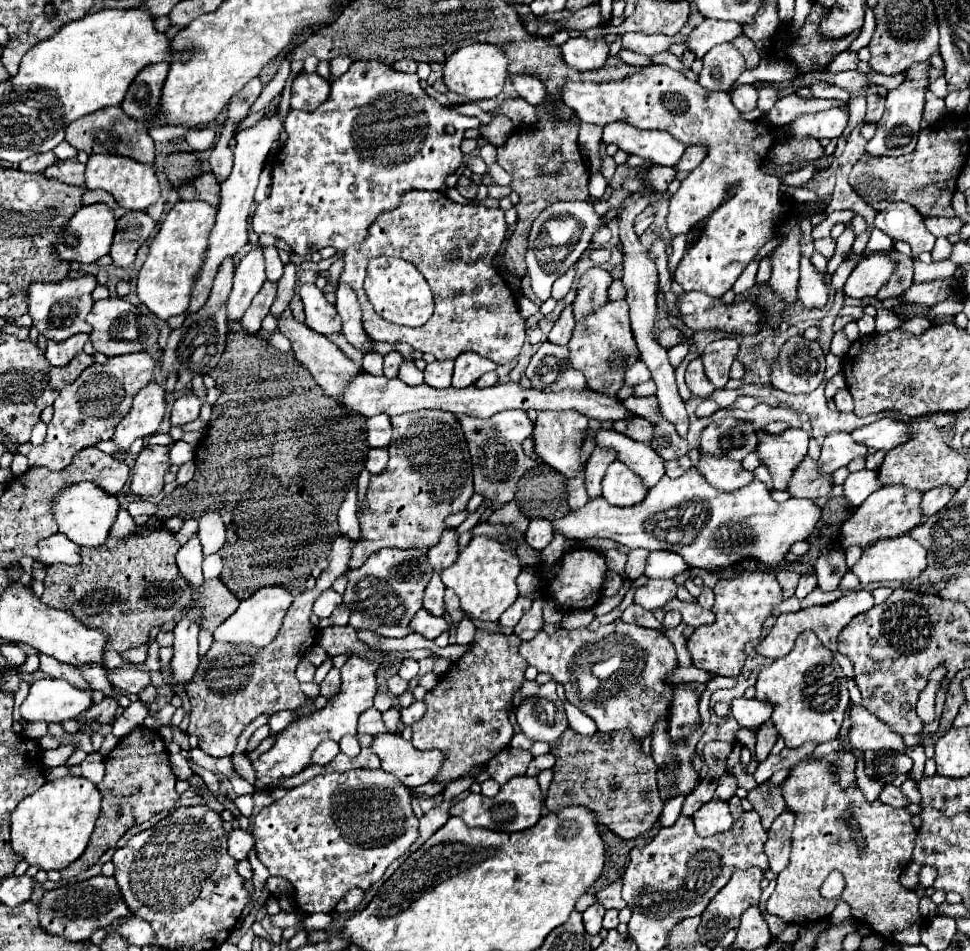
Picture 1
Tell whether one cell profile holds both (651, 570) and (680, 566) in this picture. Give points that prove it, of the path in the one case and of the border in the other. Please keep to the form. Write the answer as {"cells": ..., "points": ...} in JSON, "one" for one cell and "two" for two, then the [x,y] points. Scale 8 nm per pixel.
{"cells":"one","points":[[666,566]]}

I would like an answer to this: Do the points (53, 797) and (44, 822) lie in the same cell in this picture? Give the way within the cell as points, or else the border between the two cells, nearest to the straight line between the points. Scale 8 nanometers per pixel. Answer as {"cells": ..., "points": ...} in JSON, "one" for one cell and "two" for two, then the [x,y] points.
{"cells":"one","points":[[44,810]]}

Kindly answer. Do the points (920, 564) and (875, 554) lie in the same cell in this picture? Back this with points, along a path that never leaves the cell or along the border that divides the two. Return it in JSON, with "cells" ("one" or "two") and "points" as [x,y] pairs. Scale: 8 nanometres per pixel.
{"cells":"one","points":[[898,556]]}

